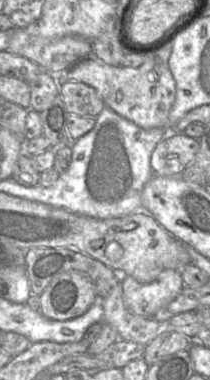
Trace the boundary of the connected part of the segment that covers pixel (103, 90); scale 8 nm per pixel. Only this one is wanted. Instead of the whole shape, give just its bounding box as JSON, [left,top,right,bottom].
[51,39,176,128]

